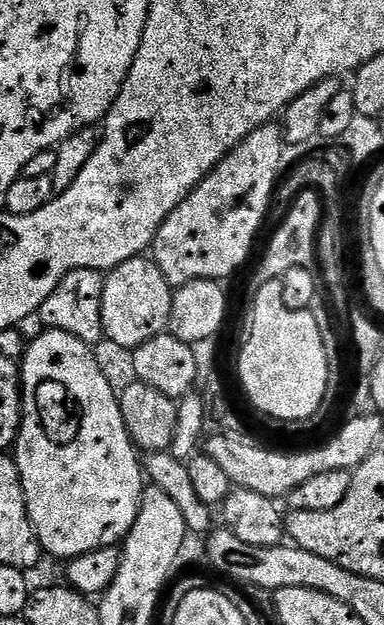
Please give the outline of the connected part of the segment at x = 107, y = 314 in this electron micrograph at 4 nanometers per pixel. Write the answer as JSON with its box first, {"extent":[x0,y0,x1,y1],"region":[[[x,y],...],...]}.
{"extent":[102,255,173,351],"region":[[[141,255],[114,267],[105,276],[102,291],[102,327],[104,337],[120,349],[131,351],[151,337],[165,332],[170,319],[173,286],[162,275],[151,256]]]}

